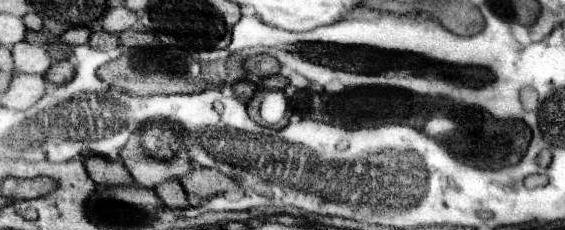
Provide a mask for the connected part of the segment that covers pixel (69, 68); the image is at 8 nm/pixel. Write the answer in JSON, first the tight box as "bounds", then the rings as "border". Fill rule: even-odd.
{"bounds":[46,61,76,85],"border":[[[58,61],[58,63],[54,63],[54,65],[48,69],[46,79],[60,85],[60,83],[72,81],[74,73],[76,73],[76,69],[74,69],[74,65],[72,65],[70,61]]]}

